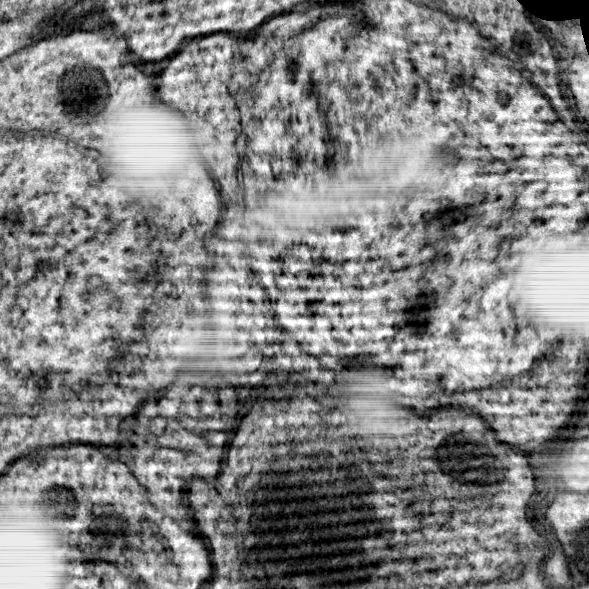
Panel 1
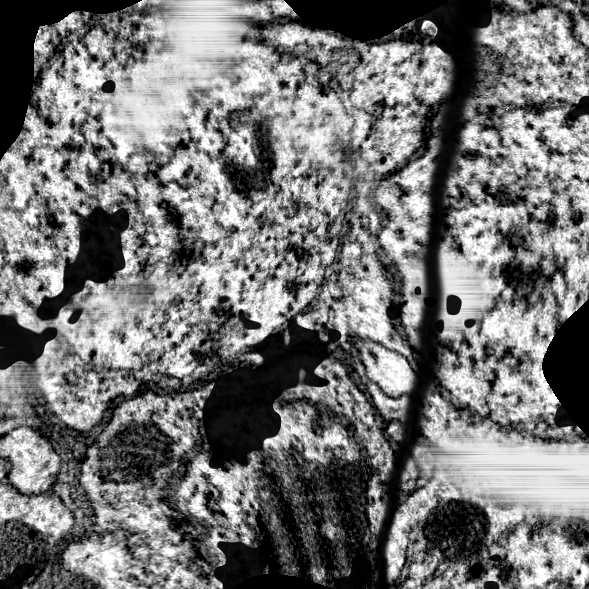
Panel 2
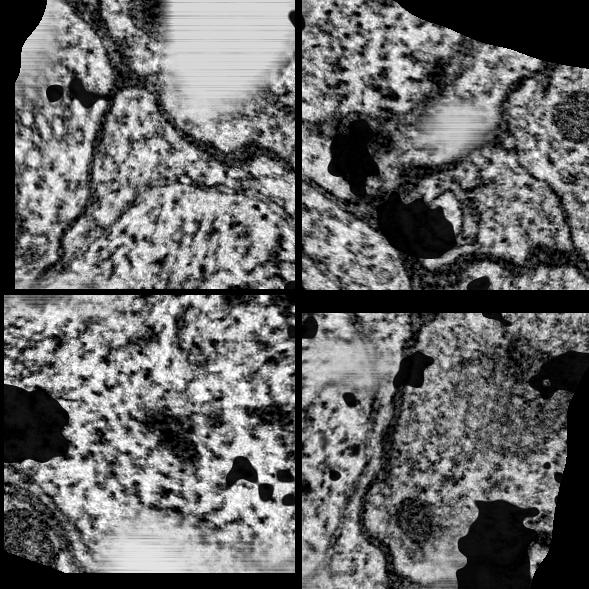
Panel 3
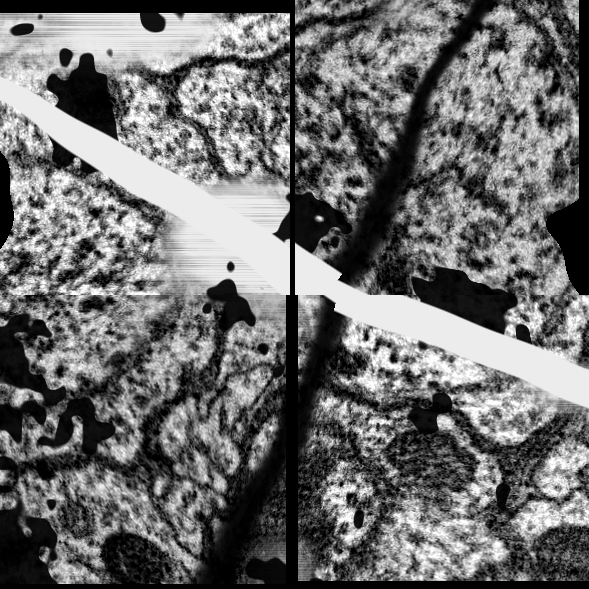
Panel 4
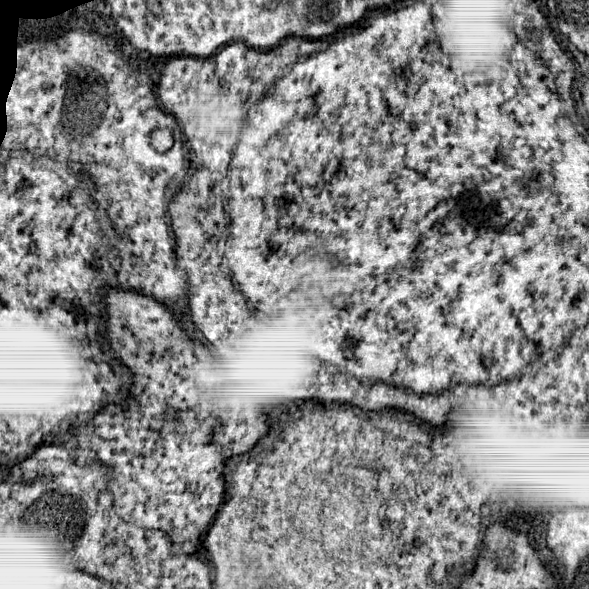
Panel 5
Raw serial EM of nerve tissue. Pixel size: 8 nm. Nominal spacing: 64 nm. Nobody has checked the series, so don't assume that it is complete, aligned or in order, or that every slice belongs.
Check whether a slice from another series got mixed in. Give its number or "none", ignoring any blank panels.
none

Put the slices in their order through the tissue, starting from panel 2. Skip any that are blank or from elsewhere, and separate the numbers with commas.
2, 4, 1, 3, 5

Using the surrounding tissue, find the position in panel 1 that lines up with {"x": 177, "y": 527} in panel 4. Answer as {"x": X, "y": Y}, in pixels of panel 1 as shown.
{"x": 154, "y": 488}

